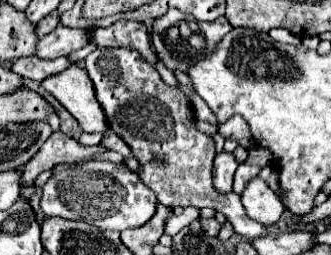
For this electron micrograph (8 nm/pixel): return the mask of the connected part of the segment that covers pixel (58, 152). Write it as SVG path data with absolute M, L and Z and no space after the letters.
M53 132L51 138L41 146L41 150L29 162L17 168L21 172L21 186L33 186L37 174L41 174L43 170L49 170L57 164L75 164L79 160L87 160L97 152L103 152L103 148L81 146L77 140L61 132Z

